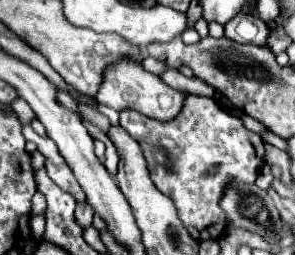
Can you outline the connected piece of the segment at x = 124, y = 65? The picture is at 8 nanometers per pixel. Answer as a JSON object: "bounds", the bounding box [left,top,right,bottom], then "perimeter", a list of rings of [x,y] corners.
{"bounds":[95,58,189,120],"perimeter":[[[119,58],[117,62],[113,62],[113,66],[105,68],[103,81],[95,99],[100,104],[111,106],[115,110],[131,108],[145,116],[157,118],[157,120],[171,120],[179,114],[181,106],[185,106],[187,96],[189,96],[189,92],[183,92],[183,90],[163,84],[159,80],[159,76],[149,74],[139,62],[129,62],[129,58]]]}

